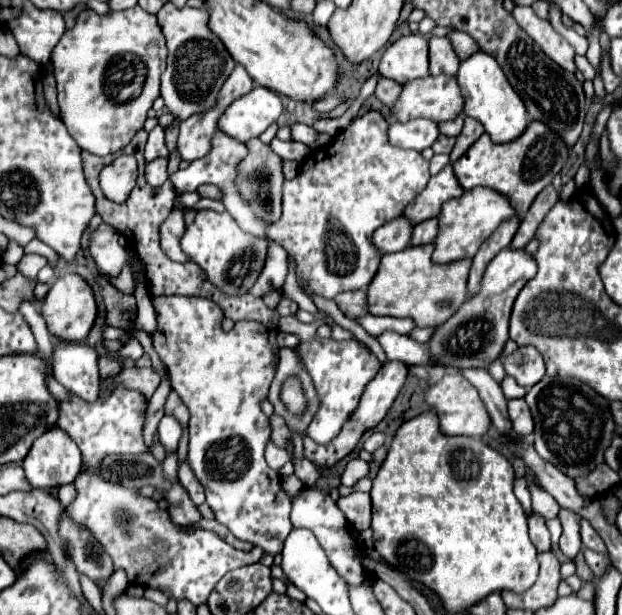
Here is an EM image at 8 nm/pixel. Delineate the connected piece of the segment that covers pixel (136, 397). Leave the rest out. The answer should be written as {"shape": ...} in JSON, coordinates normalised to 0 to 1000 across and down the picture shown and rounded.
{"shape":[[[188,628],[166,657],[162,650],[143,657],[124,644],[117,644],[114,654],[98,654],[92,693],[101,696],[124,719],[133,738],[133,754],[153,761],[169,738],[223,738],[236,732],[227,709],[233,667],[236,667],[233,644],[227,644],[220,634]]]}

